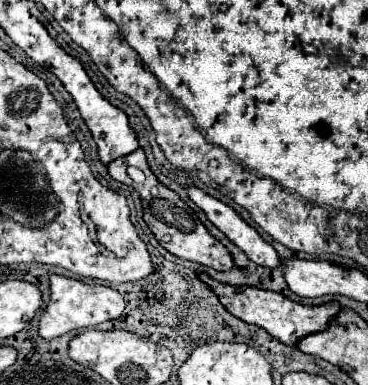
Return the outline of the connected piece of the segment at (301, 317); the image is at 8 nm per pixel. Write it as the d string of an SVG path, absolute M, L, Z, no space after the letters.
M201 275L201 279L203 279L205 285L209 285L209 289L215 291L219 301L223 303L223 307L231 315L235 315L237 319L241 319L245 323L263 327L269 335L273 335L275 339L279 339L285 345L295 345L305 335L311 335L311 333L317 333L317 331L325 329L329 319L333 315L337 315L339 309L341 309L337 301L327 303L327 305L319 305L319 307L311 307L311 305L295 303L295 301L291 301L285 295L275 293L275 291L265 291L265 289L257 289L257 287L233 287L233 285L219 283L219 281L215 281L207 275Z

